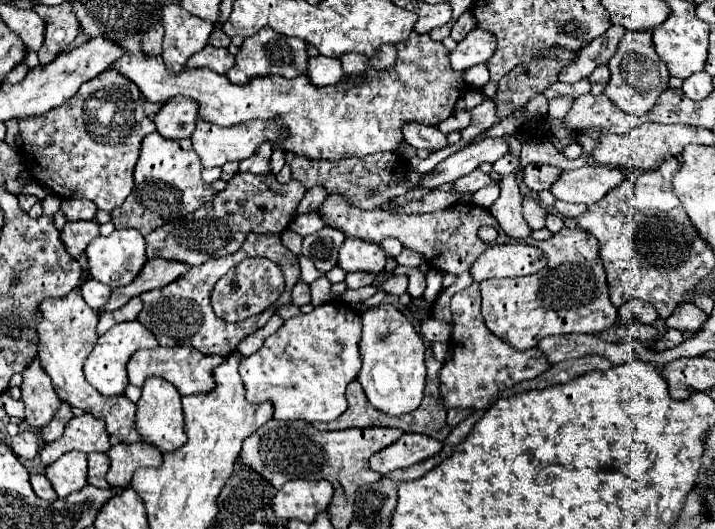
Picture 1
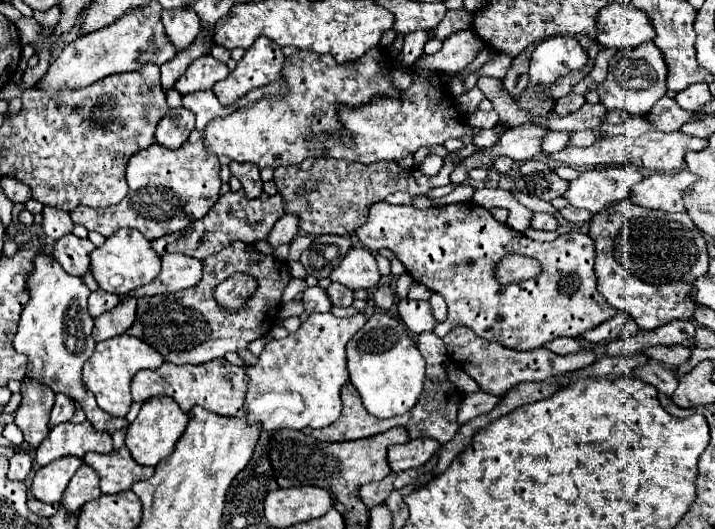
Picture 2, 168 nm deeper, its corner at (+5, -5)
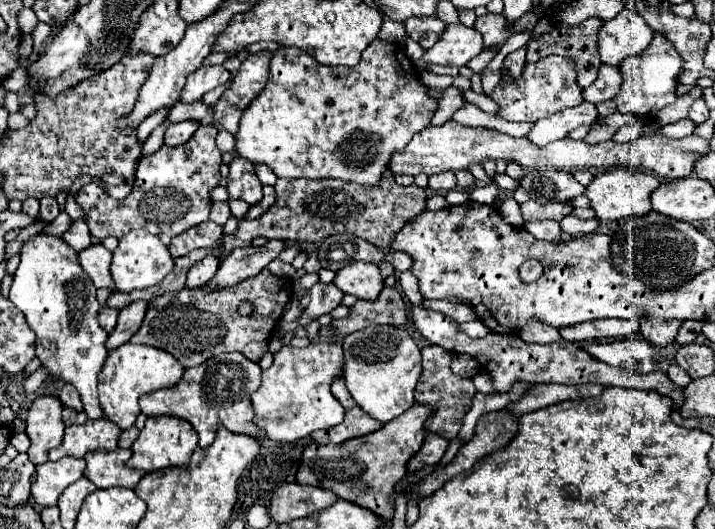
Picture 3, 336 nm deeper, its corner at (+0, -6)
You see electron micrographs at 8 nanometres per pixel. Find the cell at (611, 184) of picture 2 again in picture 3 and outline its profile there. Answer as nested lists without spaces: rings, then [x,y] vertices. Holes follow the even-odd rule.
[[[612,169],[602,175],[596,175],[594,181],[586,189],[586,197],[590,199],[596,217],[604,223],[618,221],[622,217],[642,217],[650,211],[650,193],[660,185],[660,181],[652,173],[636,171],[636,169]]]

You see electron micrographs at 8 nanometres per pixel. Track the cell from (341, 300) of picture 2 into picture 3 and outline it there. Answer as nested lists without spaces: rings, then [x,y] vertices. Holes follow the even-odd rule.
[[[316,283],[310,289],[310,305],[298,317],[298,327],[306,327],[310,321],[318,319],[320,315],[330,313],[334,307],[340,305],[342,297],[344,297],[344,293],[338,293],[338,287],[334,283],[328,283],[328,285]]]

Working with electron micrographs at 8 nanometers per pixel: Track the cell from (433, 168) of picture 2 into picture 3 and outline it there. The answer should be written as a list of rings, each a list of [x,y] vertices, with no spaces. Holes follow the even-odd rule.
[[[440,173],[440,175],[430,177],[428,189],[430,191],[452,191],[452,189],[456,189],[454,173]]]

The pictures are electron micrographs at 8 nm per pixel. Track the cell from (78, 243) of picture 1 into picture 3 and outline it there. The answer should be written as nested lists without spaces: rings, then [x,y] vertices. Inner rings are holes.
[[[92,245],[86,251],[78,253],[80,257],[80,265],[82,269],[88,273],[88,277],[94,281],[94,285],[106,287],[106,289],[114,289],[114,279],[110,273],[110,261],[112,261],[112,253],[102,247],[102,245]]]

